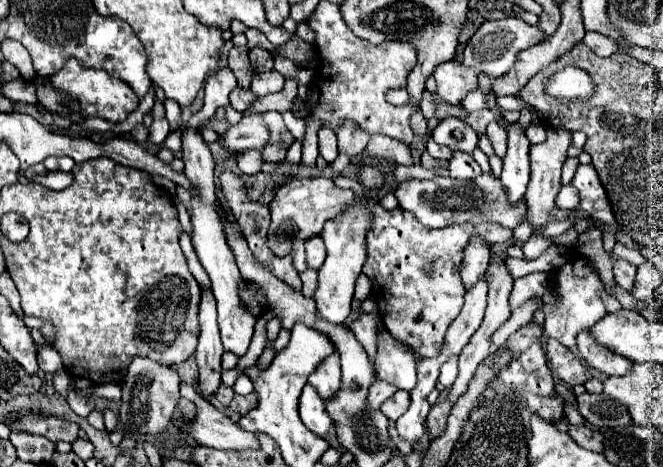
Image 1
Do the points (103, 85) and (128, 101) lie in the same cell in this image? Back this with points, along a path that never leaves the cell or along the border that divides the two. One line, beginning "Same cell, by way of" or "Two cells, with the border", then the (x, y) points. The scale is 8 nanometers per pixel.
Same cell, by way of (120, 95), (125, 101)

